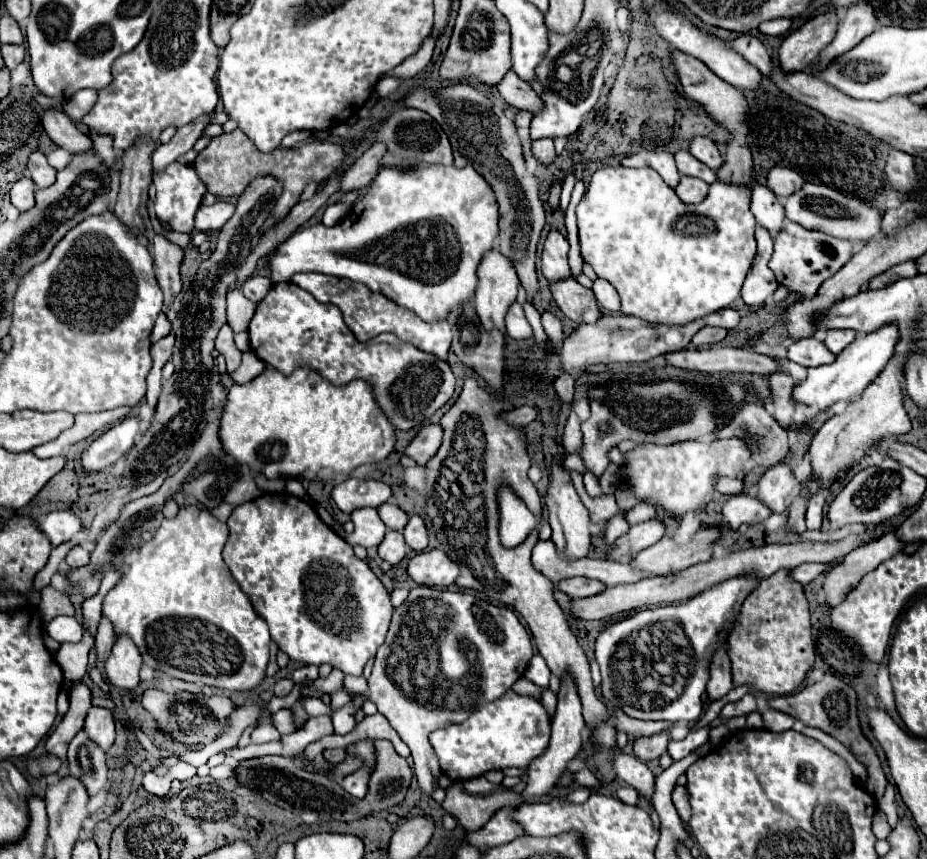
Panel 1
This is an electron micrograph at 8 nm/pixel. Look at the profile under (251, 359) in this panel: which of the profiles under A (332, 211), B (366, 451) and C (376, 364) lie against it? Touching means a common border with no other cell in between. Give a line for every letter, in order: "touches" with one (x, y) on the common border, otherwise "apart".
A: apart
B: touches (250, 379)
C: touches (258, 357)

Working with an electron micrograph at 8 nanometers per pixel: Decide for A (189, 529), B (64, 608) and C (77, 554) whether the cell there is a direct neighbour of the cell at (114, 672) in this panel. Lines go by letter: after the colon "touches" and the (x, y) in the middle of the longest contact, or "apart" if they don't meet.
A: touches (135, 645)
B: apart
C: apart

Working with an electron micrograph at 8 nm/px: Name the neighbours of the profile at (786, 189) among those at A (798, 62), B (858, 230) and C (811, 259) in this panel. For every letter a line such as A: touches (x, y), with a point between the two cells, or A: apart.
A: apart
B: touches (794, 191)
C: apart

